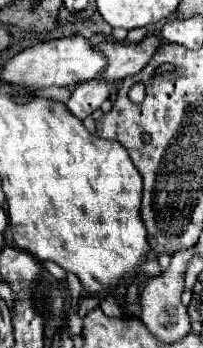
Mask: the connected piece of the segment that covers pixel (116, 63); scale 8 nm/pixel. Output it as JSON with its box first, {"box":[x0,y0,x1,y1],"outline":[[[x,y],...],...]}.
{"box":[98,35,162,79],"outline":[[[148,35],[144,41],[134,43],[134,45],[102,41],[98,43],[98,47],[108,57],[108,67],[100,77],[102,79],[124,79],[124,77],[140,73],[150,63],[158,47],[162,47],[162,41],[158,35]]]}

